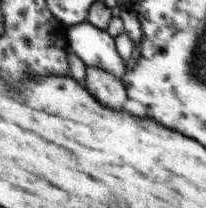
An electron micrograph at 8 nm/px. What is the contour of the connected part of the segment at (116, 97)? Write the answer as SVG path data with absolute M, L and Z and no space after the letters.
M87 66L85 68L84 86L86 90L94 96L97 102L101 102L102 106L111 110L125 110L125 93L124 86L119 78L115 78L113 74L99 70L95 66Z

